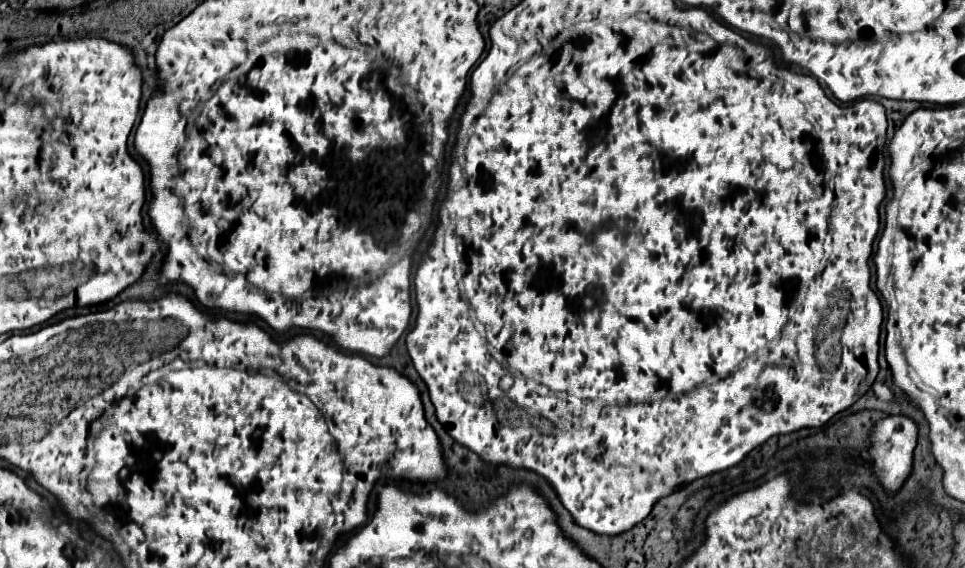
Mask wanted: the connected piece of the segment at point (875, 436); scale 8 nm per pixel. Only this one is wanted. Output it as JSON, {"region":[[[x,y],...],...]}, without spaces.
{"region":[[[886,416],[872,430],[870,458],[872,458],[874,474],[880,478],[882,486],[890,494],[902,486],[902,482],[908,478],[908,474],[912,470],[912,452],[916,448],[916,436],[918,436],[918,426],[908,416]]]}

